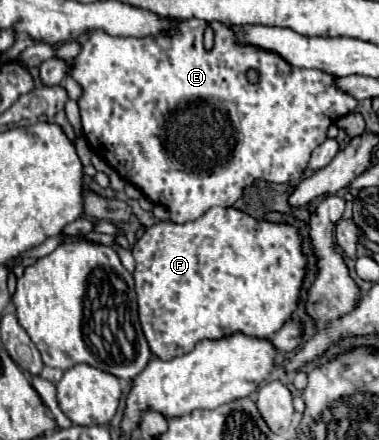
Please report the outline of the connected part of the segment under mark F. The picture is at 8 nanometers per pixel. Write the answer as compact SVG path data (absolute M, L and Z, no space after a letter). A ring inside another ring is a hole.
M210 208L206 214L202 214L200 218L192 220L192 222L184 222L184 224L176 224L176 222L158 222L154 226L150 226L144 236L134 244L132 248L134 260L136 260L136 270L134 270L134 280L136 280L136 294L138 294L138 314L140 314L140 324L144 330L144 336L150 344L150 350L154 356L158 356L160 360L172 360L176 356L188 354L194 350L194 346L204 340L204 338L224 338L230 336L234 332L244 332L248 336L256 336L256 338L270 338L274 332L278 332L282 328L282 324L286 322L286 318L292 316L292 312L298 306L298 296L300 296L300 288L304 282L304 276L308 272L308 258L302 252L302 238L296 230L296 226L288 224L288 222L268 222L268 220L256 220L250 214L236 210L236 208Z

